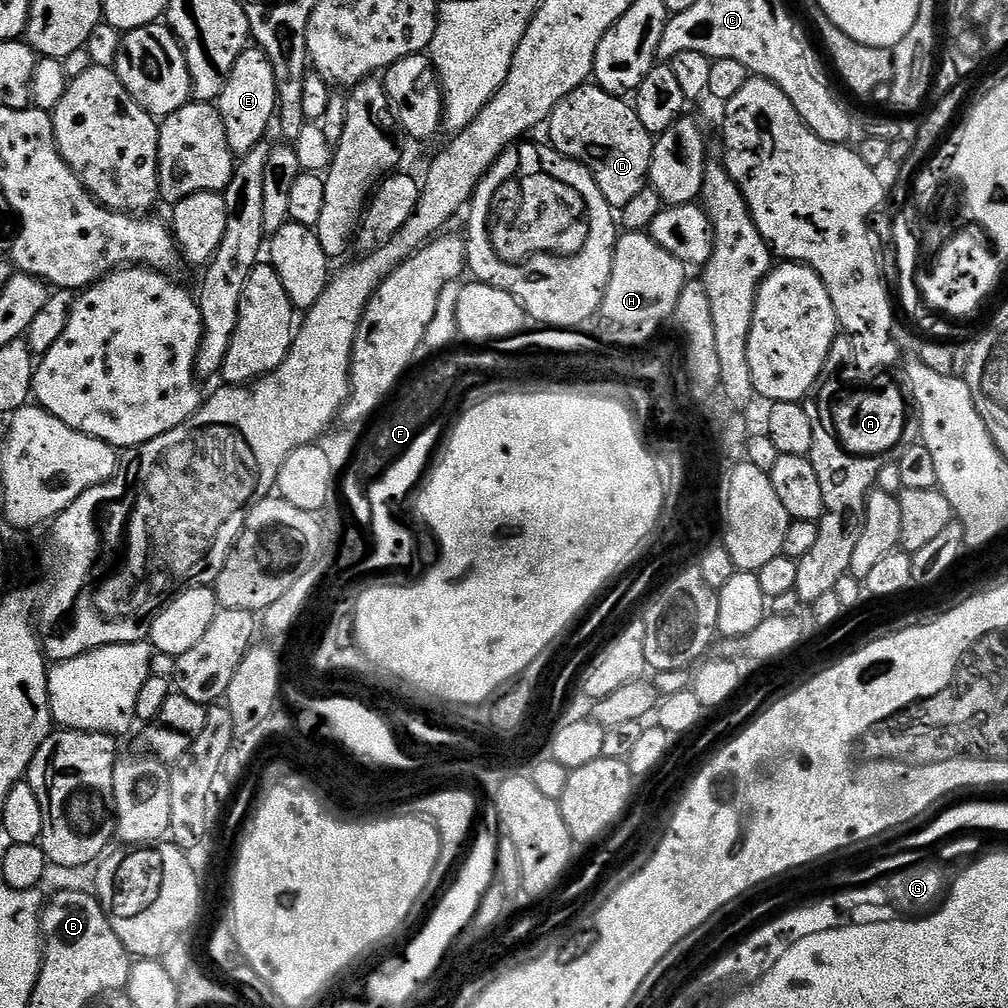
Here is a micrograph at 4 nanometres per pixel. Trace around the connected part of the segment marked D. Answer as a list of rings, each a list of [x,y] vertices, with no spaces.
[[[589,82],[566,94],[546,121],[551,147],[571,160],[587,164],[602,198],[614,210],[632,201],[638,190],[649,187],[648,171],[654,137],[638,122],[635,107],[627,99],[612,96]]]

